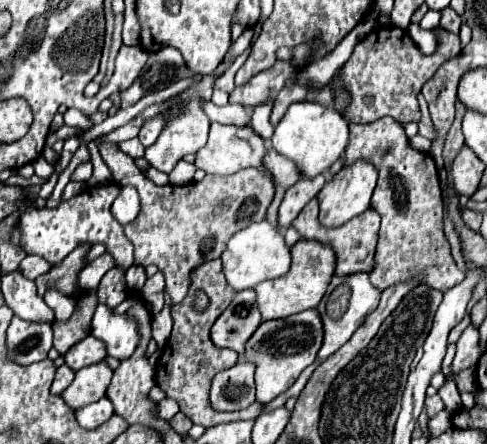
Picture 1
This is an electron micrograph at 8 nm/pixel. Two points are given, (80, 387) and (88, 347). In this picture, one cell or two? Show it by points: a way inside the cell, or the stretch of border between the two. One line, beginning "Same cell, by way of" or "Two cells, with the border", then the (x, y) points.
Two cells, with the border (75, 372), (79, 371), (80, 369), (83, 369), (84, 367), (95, 365), (96, 363), (99, 363), (100, 361), (104, 360)

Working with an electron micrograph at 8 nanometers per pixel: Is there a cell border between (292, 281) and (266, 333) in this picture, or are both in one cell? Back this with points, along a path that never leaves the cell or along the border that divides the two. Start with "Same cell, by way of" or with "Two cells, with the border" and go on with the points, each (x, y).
Two cells, with the border (263, 320), (267, 321), (272, 319), (283, 319), (286, 317), (290, 317), (290, 315), (295, 315), (296, 313), (307, 311), (308, 309), (316, 308)

